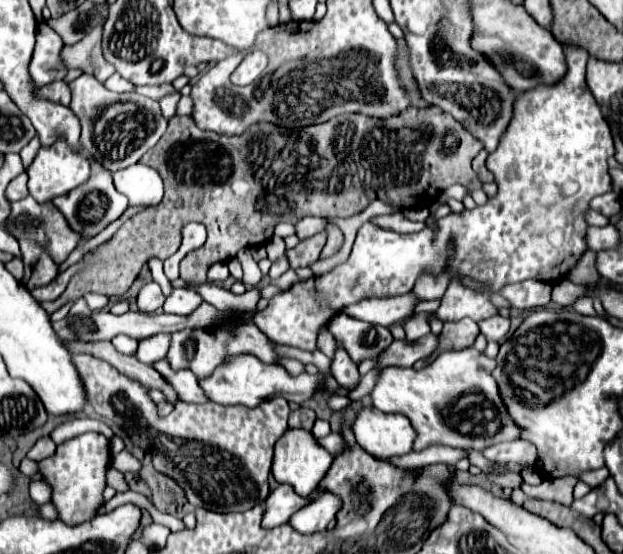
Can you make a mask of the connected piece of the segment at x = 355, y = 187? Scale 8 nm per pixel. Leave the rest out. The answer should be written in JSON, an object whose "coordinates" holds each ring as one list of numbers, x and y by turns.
{"coordinates":[[410,107,386,119,340,115,322,125,310,125,304,129,282,129,274,123,256,123,248,127,242,137,222,137,212,131,198,129,192,117,172,117,164,139,160,139,160,143,156,143,156,147,140,159,140,163,156,169,164,179,162,203,126,219,126,223,106,243,86,251,82,257,86,267,80,269,78,275,72,275,66,291,56,301,42,303,42,307,48,313,54,313,62,305,76,301,90,291,108,297,122,297,138,277,144,263,154,257,164,261,180,247,180,227,190,221,198,221,208,229,208,241,182,259,180,279,198,285,206,281,206,271,210,265,236,257,236,253,244,247,266,245,272,239,274,227,282,221,294,225,306,215,328,219,352,217,376,199,398,209,430,207,438,193,454,183,465,183,467,194,471,195,482,187,472,171,472,159,480,153,480,149,480,141,472,139,472,135,456,119,444,115,438,107]]}

